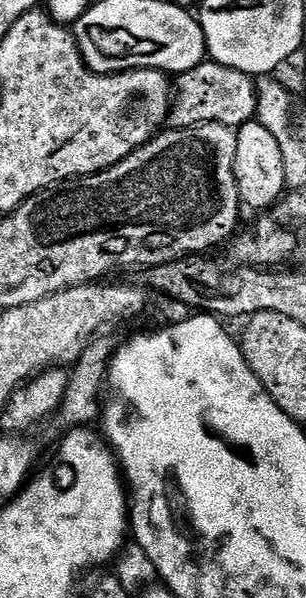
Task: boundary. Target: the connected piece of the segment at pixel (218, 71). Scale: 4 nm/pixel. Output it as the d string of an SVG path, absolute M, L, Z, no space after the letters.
M206 59L189 73L179 74L174 81L174 100L170 105L170 121L177 129L218 123L239 127L257 116L257 82L249 74L234 71Z

